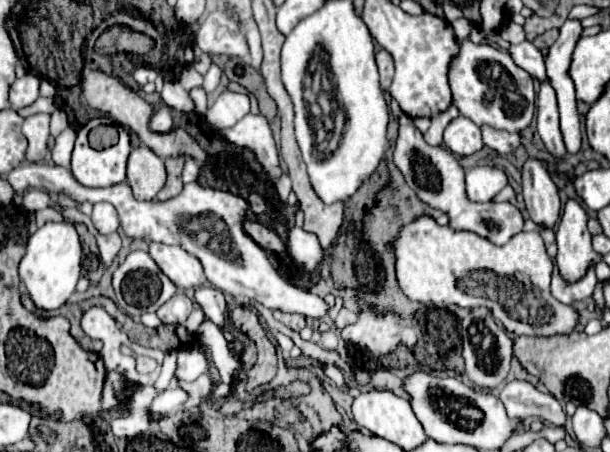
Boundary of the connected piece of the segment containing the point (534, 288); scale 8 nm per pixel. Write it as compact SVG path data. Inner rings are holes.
M419 216L413 222L405 224L399 230L399 236L395 240L395 246L389 246L395 252L395 276L399 282L399 288L409 300L417 300L423 304L431 303L436 308L446 308L451 304L461 308L475 308L475 306L487 306L495 314L495 318L511 332L511 334L569 334L577 324L577 312L571 306L563 306L559 300L551 298L549 282L553 272L553 262L545 252L543 238L539 232L519 232L503 246L495 246L487 238L481 238L475 232L459 230L455 232L451 226L439 226L433 216ZM475 272L493 272L493 288L489 286L489 278L473 278ZM459 280L469 280L465 286L459 286Z

